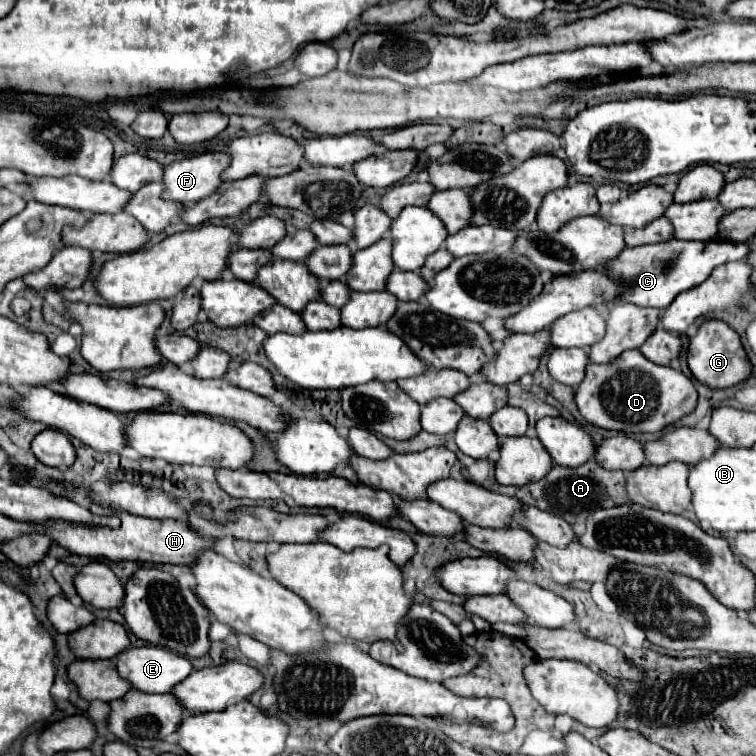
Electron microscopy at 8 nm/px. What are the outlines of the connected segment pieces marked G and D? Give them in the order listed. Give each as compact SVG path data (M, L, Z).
M704 320L698 328L696 336L690 338L688 344L688 368L694 378L710 388L728 388L750 376L750 362L742 348L740 336L722 320Z
M626 350L606 364L588 364L574 402L578 412L594 426L628 434L660 432L696 408L696 388L690 378L672 366L652 364L640 350Z

